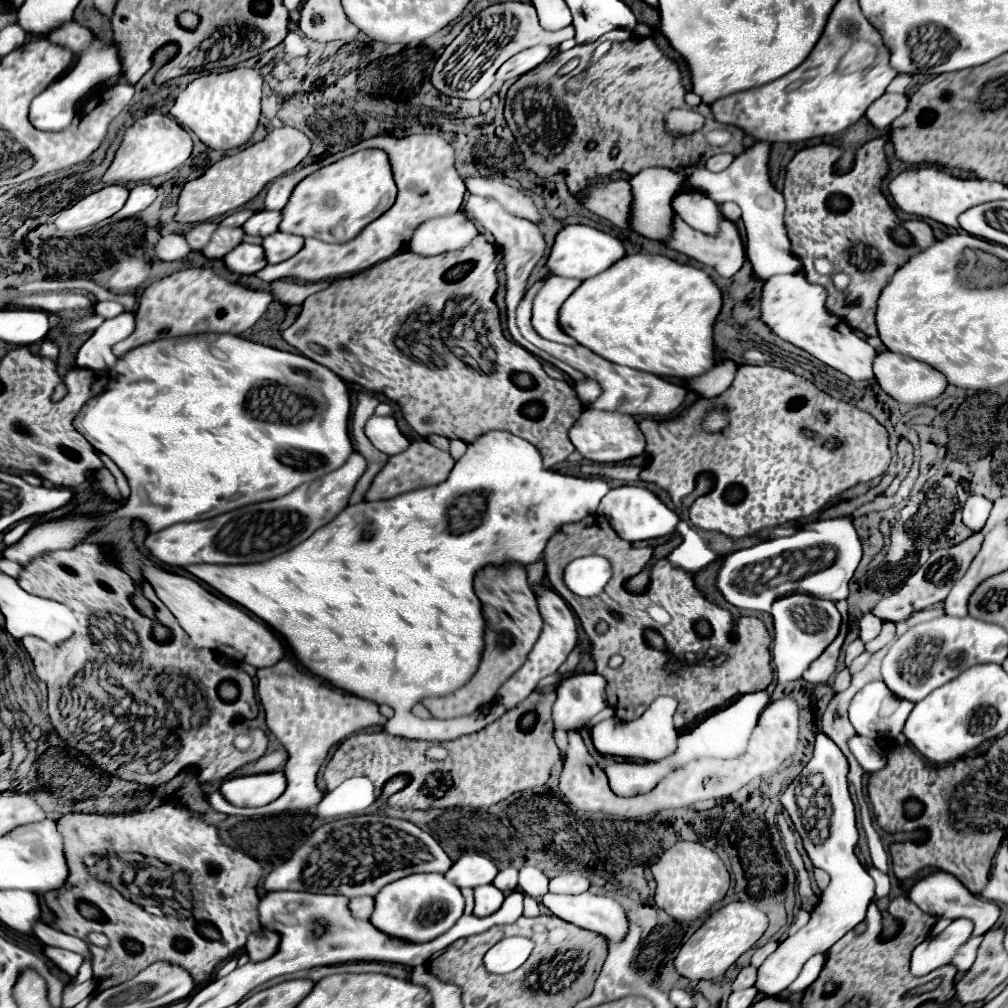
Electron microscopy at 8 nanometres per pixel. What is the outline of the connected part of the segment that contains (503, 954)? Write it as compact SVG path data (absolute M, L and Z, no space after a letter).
M502 938L484 956L488 972L499 975L508 974L520 967L529 957L534 943L525 938Z

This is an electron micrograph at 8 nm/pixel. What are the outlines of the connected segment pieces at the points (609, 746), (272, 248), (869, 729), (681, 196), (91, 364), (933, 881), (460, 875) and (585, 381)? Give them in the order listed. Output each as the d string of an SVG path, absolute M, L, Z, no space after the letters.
M658 696L636 720L624 722L618 718L602 720L594 726L592 742L594 748L604 756L620 756L620 758L632 758L632 760L660 760L668 758L678 748L678 732L674 726L674 712L678 702L668 696Z
M276 232L264 238L262 242L264 250L266 250L266 260L268 264L280 264L288 258L292 258L294 254L298 254L304 246L304 238L296 236L296 234L286 234L286 232Z
M878 680L866 684L852 698L848 714L858 736L896 738L902 732L912 708L912 702L892 696L892 692L884 688L884 682Z
M678 190L676 196L672 198L672 208L692 228L700 232L716 232L716 220L718 220L716 204L702 192Z
M124 312L112 320L104 320L104 324L86 340L86 344L78 350L78 368L84 370L104 370L116 364L116 356L112 354L112 346L126 336L130 336L134 328L134 314Z
M934 872L926 878L922 878L908 894L908 898L918 906L922 908L926 914L932 914L936 918L950 918L950 920L956 920L956 918L968 918L974 923L974 929L972 936L983 935L986 931L995 925L999 916L1000 909L993 902L986 902L972 896L962 884L960 880L956 880L954 876L950 876L948 872Z
M466 852L446 872L448 880L452 880L458 888L476 888L482 884L492 884L496 874L498 874L496 864L478 852Z
M582 378L580 382L574 382L574 390L578 392L578 398L588 406L592 404L600 394L602 394L602 388L598 384L598 380L594 378Z

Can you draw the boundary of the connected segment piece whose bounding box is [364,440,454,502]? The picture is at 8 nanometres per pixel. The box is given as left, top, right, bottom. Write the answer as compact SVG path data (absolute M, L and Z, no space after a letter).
M416 440L402 454L396 454L392 458L388 458L386 466L374 476L370 490L364 494L364 500L368 500L368 502L372 502L372 500L390 500L396 494L404 494L404 492L410 492L410 490L416 490L416 488L440 484L448 478L448 472L452 470L452 466L454 466L454 460L448 452L434 448L426 440Z

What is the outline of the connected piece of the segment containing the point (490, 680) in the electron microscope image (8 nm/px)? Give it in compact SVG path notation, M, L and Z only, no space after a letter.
M520 566L510 568L484 568L478 572L474 580L474 592L482 602L482 612L486 620L484 628L484 650L474 676L456 692L446 694L442 698L424 698L420 704L428 708L434 718L454 718L476 712L480 706L492 702L496 698L498 688L502 686L520 664L524 664L524 656L536 644L542 630L542 616L536 606L536 598L532 596L526 580L526 572Z

